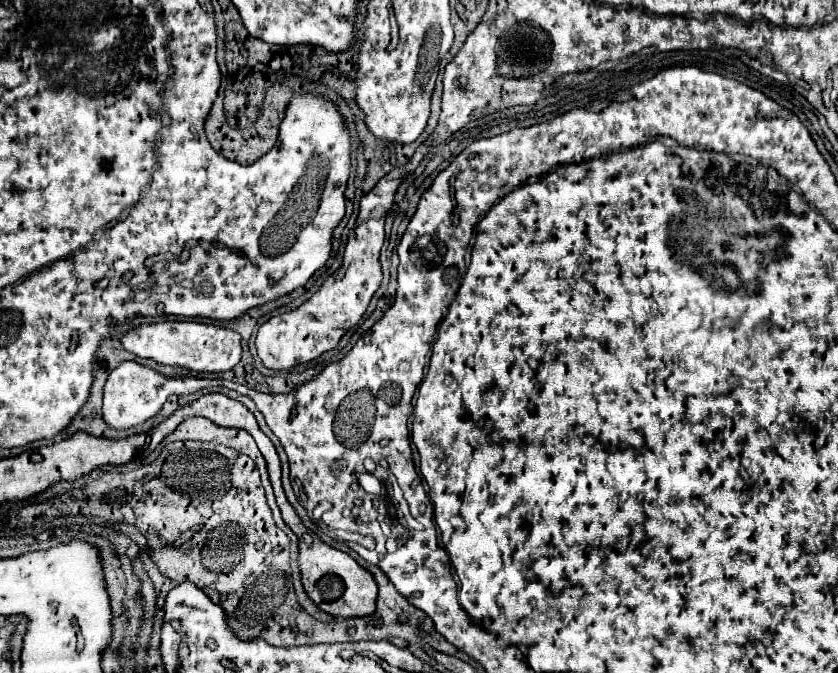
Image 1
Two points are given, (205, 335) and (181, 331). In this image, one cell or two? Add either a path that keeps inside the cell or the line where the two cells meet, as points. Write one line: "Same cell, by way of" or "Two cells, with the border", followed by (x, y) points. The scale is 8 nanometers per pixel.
Same cell, by way of (193, 331)

